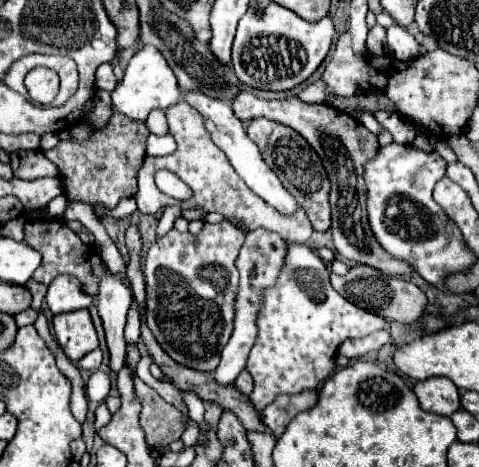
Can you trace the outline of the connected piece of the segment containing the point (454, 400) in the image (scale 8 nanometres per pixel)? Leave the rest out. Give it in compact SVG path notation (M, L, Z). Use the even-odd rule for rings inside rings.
M446 377L426 379L414 385L414 393L420 401L420 407L428 413L450 417L460 409L460 395L456 385Z

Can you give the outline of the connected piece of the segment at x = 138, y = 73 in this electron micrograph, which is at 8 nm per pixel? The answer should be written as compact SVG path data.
M144 45L128 63L128 69L124 73L124 79L118 83L116 91L112 93L112 105L120 113L126 113L134 119L146 119L152 109L166 109L180 99L180 89L174 71L168 67L166 59L158 49L152 45Z

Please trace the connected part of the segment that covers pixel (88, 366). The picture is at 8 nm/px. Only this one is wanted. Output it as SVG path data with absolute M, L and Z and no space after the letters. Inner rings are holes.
M94 349L94 351L90 351L88 355L84 355L78 361L78 367L80 369L86 369L86 371L94 371L94 369L98 369L100 363L102 363L102 351L100 349Z

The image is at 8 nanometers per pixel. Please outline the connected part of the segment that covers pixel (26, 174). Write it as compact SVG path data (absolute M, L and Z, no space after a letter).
M18 150L10 153L10 165L14 171L14 177L18 179L40 179L40 177L56 177L58 167L48 161L40 150Z

